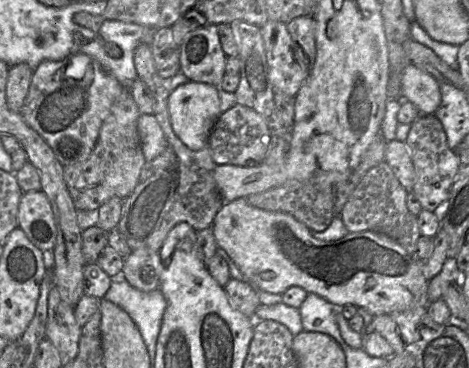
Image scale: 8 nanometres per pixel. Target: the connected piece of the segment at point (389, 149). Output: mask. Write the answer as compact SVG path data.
M399 140L388 141L385 146L384 162L390 166L407 192L411 192L415 182L415 170L406 143Z

